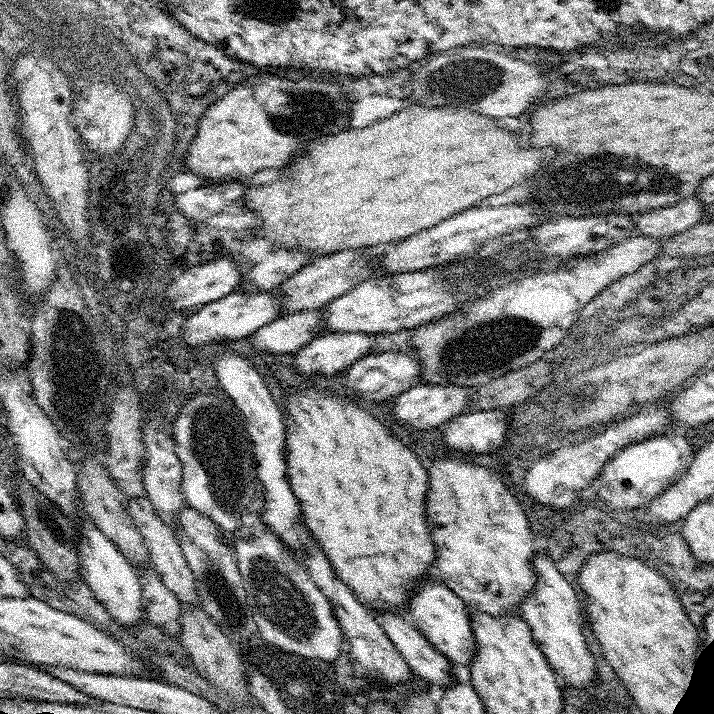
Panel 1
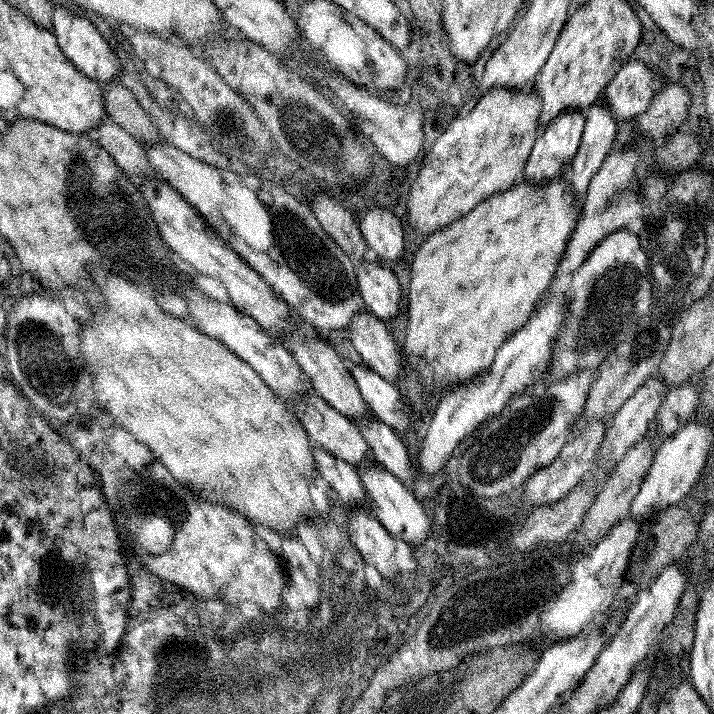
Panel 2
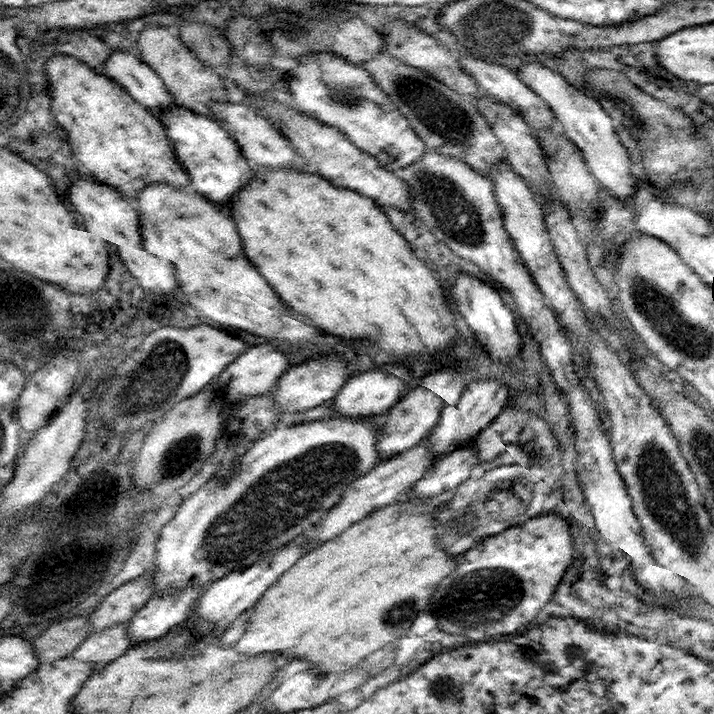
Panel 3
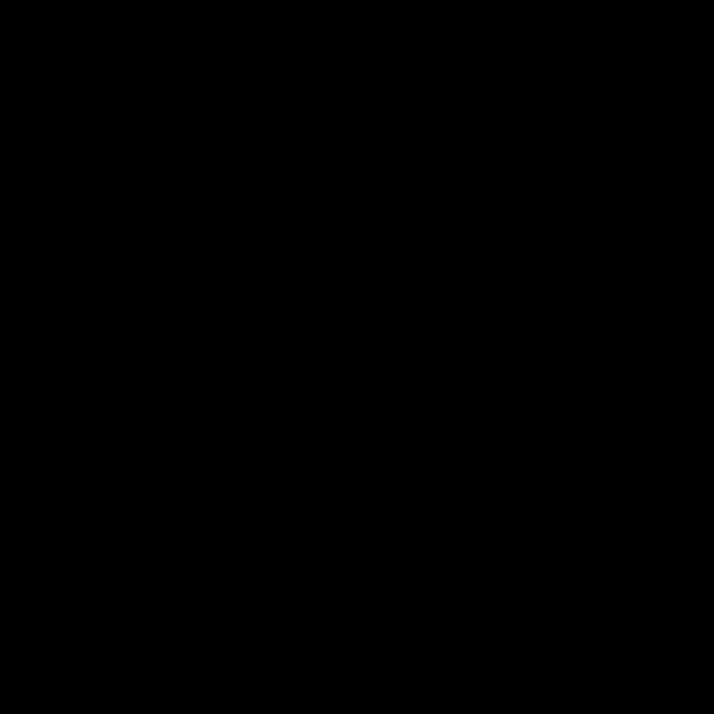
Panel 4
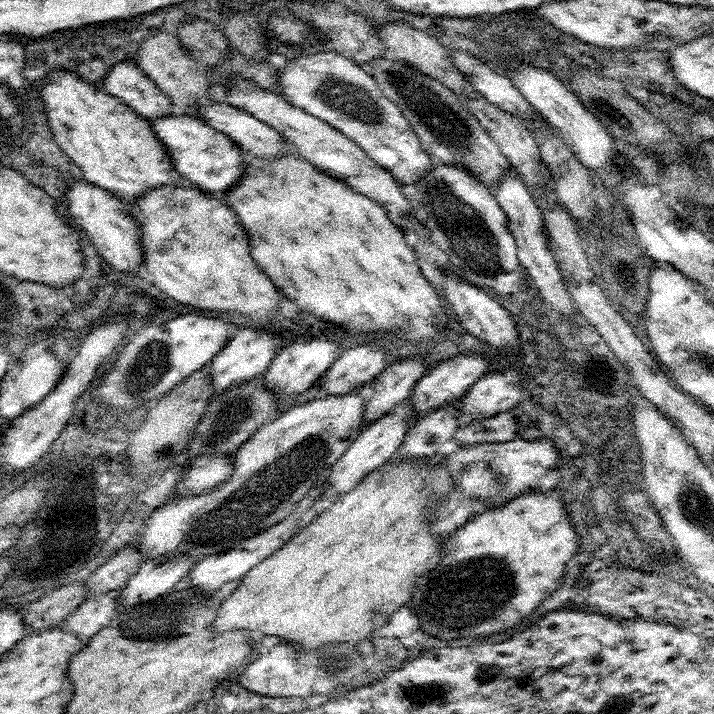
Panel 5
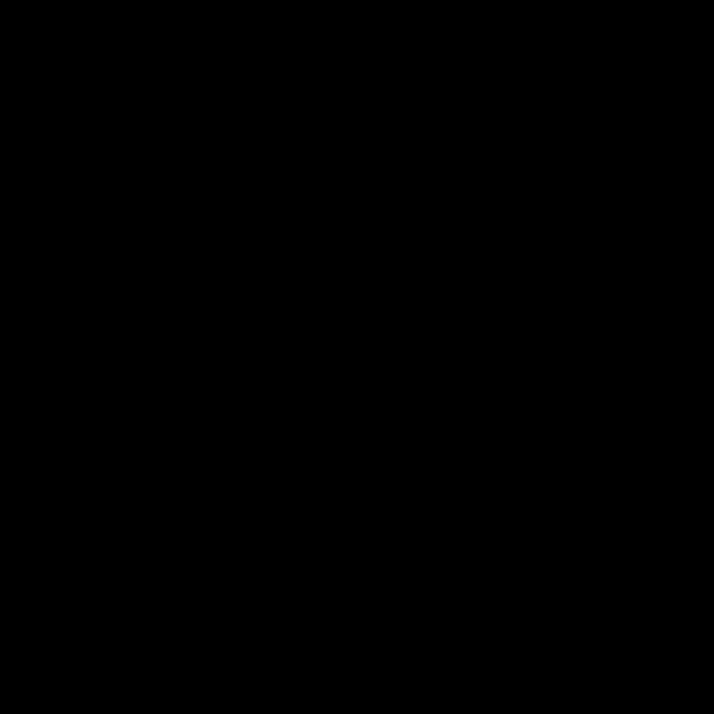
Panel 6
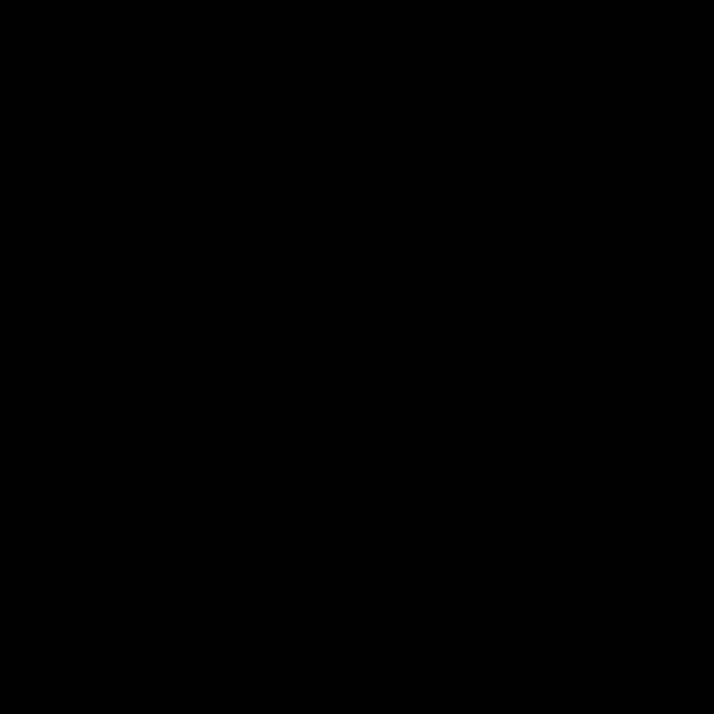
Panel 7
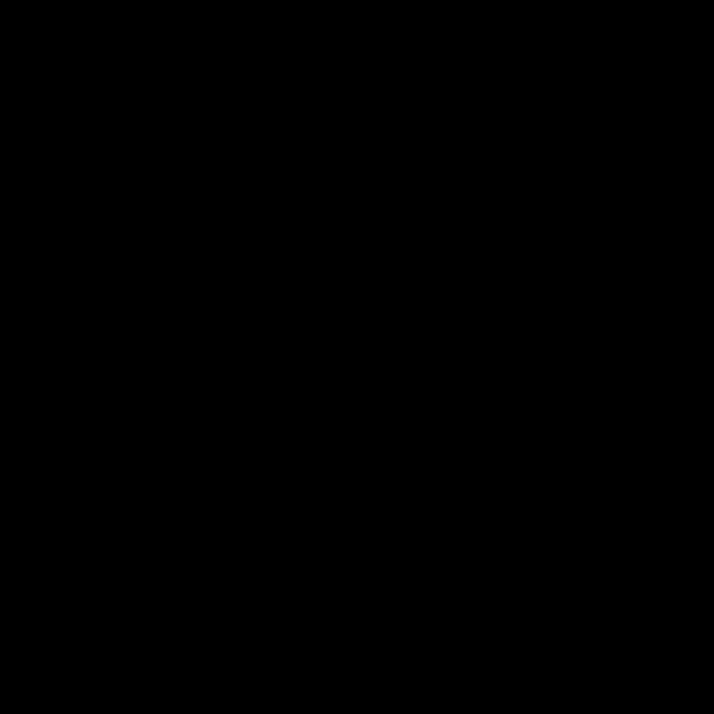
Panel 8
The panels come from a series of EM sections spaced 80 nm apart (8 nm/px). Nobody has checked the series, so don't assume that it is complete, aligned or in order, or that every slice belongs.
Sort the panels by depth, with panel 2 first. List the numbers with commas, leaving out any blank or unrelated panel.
2, 1, 5, 3

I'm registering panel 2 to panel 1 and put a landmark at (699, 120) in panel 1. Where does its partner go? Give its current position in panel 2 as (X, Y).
(5, 151)

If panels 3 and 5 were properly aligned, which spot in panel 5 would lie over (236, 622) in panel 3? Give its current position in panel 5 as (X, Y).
(202, 606)

